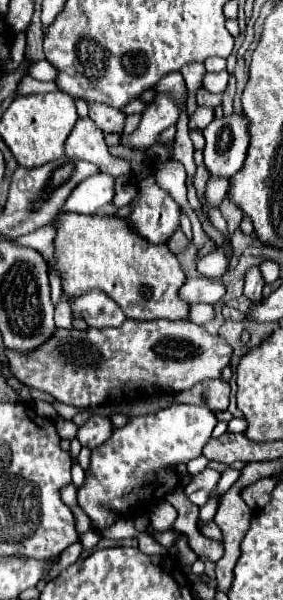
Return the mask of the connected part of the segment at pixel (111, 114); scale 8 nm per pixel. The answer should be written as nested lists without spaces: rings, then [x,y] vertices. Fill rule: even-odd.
[[[89,104],[89,118],[105,132],[105,134],[123,134],[125,114],[117,108],[103,104]]]

